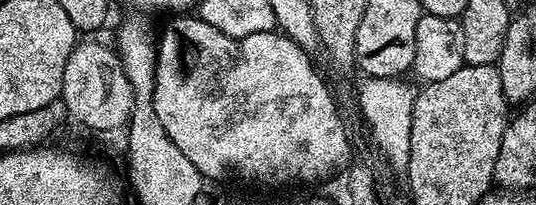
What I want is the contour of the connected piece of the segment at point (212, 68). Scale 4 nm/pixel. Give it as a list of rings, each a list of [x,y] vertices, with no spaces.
[[[175,16],[171,23],[163,30],[163,35],[160,36],[159,42],[157,38],[157,49],[155,52],[155,91],[153,92],[153,108],[156,109],[157,117],[161,120],[161,125],[165,128],[165,132],[169,136],[169,140],[173,142],[181,151],[186,155],[187,159],[190,159],[190,163],[194,165],[203,174],[204,179],[211,180],[211,178],[244,178],[247,182],[264,182],[265,185],[271,186],[274,182],[315,182],[318,178],[327,178],[334,172],[338,166],[346,167],[348,165],[347,160],[351,156],[351,142],[347,139],[347,130],[343,127],[343,118],[339,115],[339,110],[335,107],[335,98],[331,95],[331,90],[327,87],[325,79],[319,75],[317,67],[311,63],[312,55],[308,51],[302,50],[300,46],[293,40],[289,40],[286,34],[282,32],[263,31],[257,32],[255,35],[247,35],[244,38],[230,38],[225,32],[218,31],[213,24],[207,23],[200,16],[194,16],[194,18],[187,18],[191,16]]]

